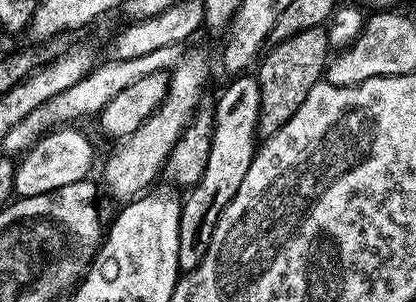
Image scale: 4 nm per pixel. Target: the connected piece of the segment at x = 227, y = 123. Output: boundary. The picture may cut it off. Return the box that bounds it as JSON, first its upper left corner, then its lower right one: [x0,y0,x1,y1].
[178,76,260,272]

